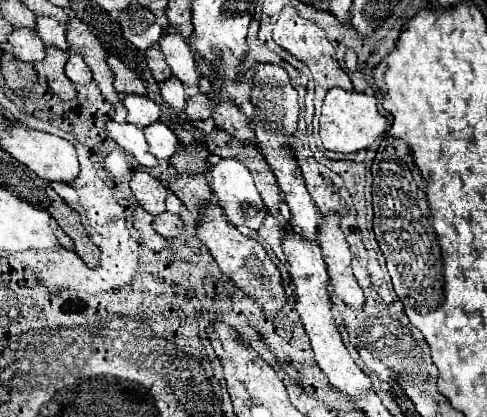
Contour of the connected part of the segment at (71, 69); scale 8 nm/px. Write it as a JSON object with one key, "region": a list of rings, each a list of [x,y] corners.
{"region":[[[71,53],[67,65],[65,65],[65,75],[75,83],[75,85],[87,85],[93,81],[89,67],[85,65],[85,61],[81,61],[81,57],[77,57],[77,53]]]}

